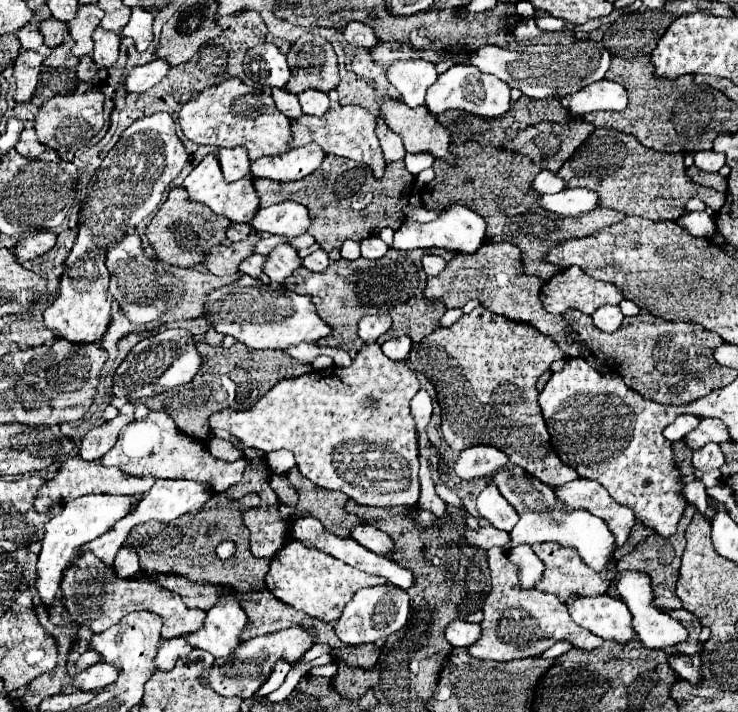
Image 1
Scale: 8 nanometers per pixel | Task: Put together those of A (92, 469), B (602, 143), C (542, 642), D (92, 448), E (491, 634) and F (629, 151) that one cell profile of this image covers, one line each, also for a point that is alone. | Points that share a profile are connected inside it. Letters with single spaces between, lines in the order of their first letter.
A
B F
C E
D

